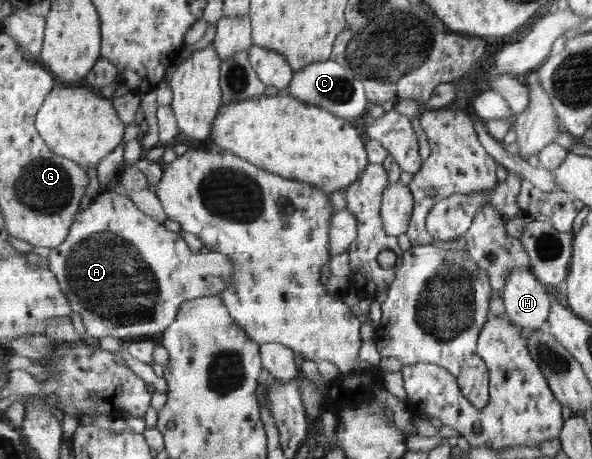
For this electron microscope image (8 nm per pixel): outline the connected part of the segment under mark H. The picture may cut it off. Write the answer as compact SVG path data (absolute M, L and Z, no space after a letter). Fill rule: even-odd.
M514 269L504 290L507 316L516 325L528 330L547 331L553 298L533 274L532 269Z

